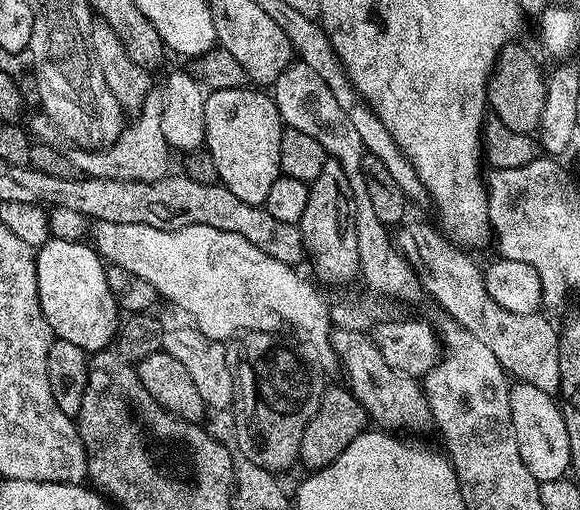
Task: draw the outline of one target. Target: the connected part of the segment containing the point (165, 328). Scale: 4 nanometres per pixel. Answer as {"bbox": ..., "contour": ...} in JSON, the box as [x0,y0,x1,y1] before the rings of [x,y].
{"bbox":[157,304,235,410],"contour":[[[168,304],[167,310],[157,317],[159,340],[162,341],[162,352],[173,355],[189,371],[201,399],[212,410],[223,409],[235,399],[235,375],[232,362],[229,360],[229,349],[224,342],[214,341],[200,331],[197,323],[179,305]]]}

